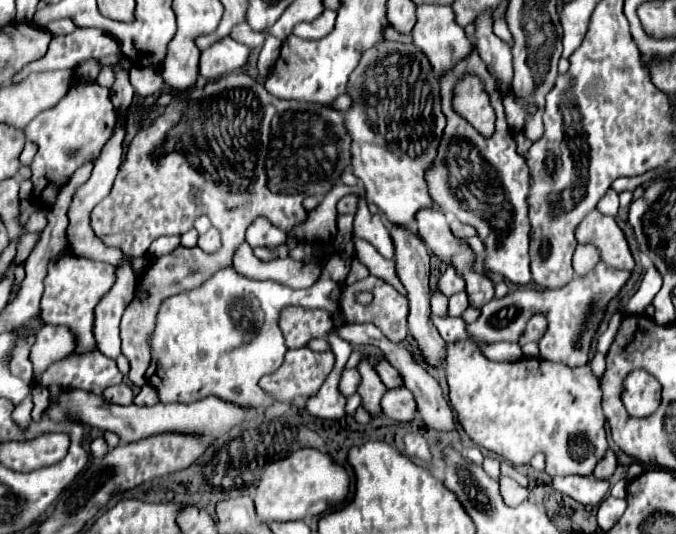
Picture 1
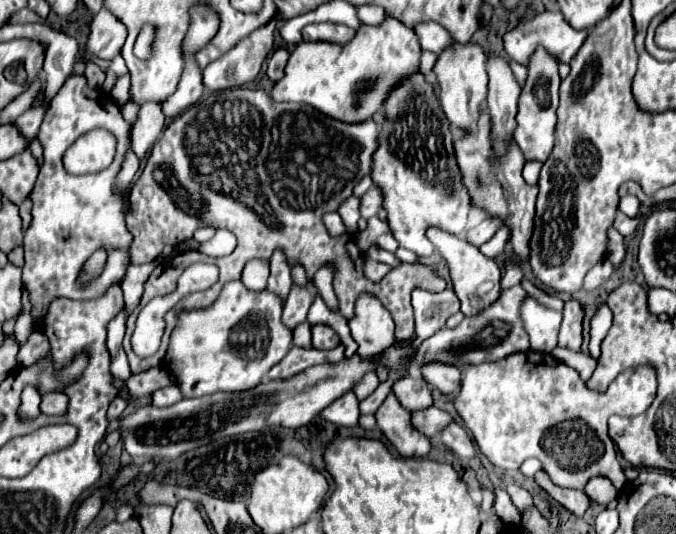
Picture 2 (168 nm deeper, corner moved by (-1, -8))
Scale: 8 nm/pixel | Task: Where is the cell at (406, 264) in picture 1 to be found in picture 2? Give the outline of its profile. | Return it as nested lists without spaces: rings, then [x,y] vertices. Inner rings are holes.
[[[424,365],[422,375],[432,387],[436,387],[444,395],[454,393],[460,387],[460,379],[462,379],[460,369],[450,365]]]

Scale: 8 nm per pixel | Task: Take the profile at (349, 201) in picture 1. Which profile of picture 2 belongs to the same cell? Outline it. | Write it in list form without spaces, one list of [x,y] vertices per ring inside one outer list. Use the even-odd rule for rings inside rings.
[[[370,187],[370,191],[362,197],[362,217],[370,219],[374,215],[378,215],[378,211],[382,209],[382,191],[378,191],[378,187]]]

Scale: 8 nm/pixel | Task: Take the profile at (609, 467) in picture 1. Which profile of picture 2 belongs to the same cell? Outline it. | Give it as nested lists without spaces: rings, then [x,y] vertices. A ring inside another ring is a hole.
[[[594,477],[594,479],[590,479],[586,483],[584,493],[592,501],[596,501],[600,505],[608,505],[610,501],[614,501],[618,497],[618,491],[614,489],[614,485],[612,485],[612,481],[608,477]]]

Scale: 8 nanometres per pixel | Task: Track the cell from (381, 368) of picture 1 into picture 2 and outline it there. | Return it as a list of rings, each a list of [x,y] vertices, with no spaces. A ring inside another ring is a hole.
[[[402,377],[392,385],[392,391],[402,403],[402,407],[408,411],[422,411],[432,405],[432,393],[424,377],[416,377],[416,383],[412,377]]]

